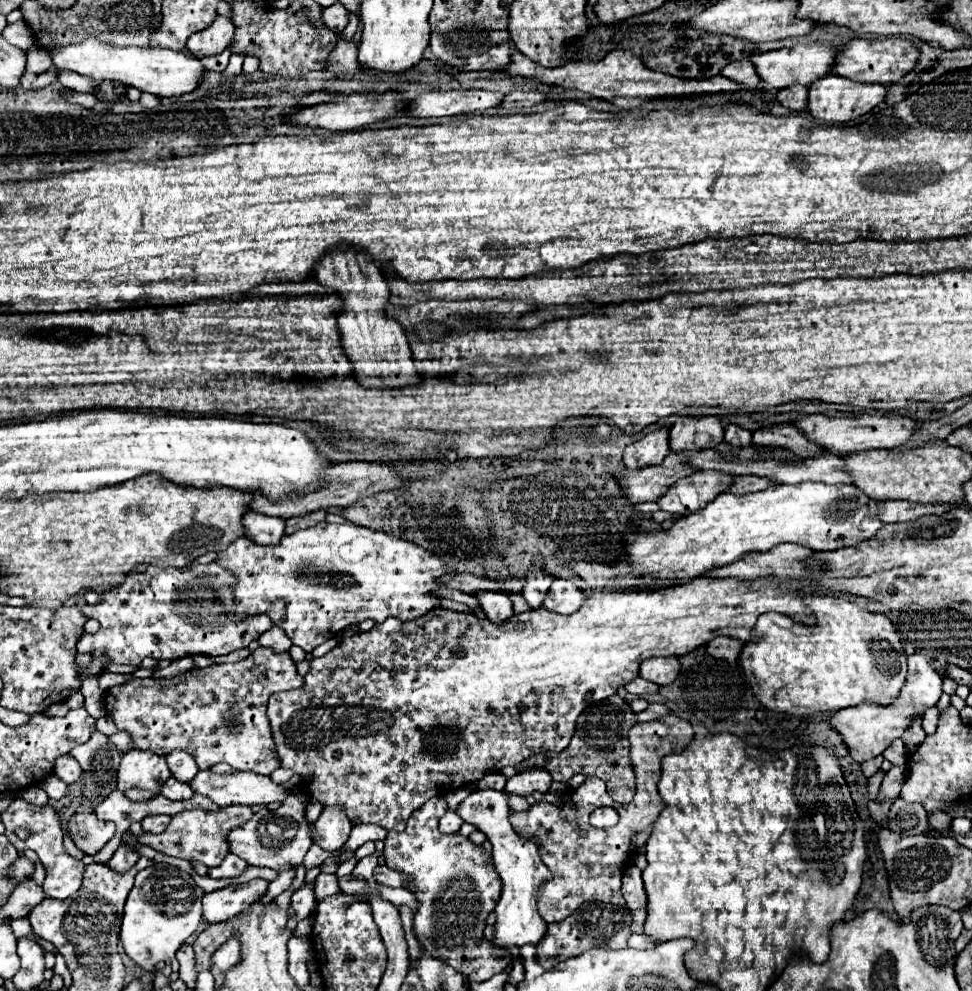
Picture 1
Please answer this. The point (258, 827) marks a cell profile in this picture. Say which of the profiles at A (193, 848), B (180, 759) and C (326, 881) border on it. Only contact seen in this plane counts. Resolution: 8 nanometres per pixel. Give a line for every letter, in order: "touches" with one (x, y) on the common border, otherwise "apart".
A: touches (233, 828)
B: apart
C: apart

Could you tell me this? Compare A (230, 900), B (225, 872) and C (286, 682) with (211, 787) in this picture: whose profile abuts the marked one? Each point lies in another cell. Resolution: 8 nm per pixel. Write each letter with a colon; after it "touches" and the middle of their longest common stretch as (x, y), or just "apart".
A: apart
B: apart
C: touches (252, 772)

